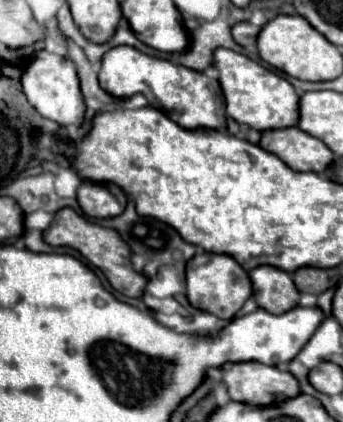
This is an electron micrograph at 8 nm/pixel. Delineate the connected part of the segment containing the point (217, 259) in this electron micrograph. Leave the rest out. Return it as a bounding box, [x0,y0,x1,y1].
[187,254,253,320]

